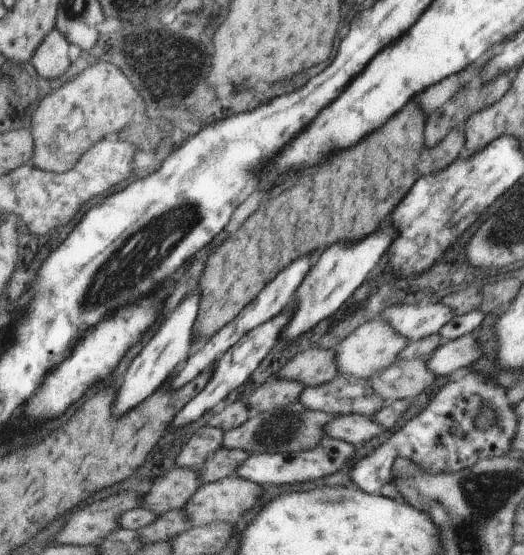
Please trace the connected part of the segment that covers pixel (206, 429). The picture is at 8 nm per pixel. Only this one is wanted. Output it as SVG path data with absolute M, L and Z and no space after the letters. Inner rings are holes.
M211 424L198 429L177 455L175 462L178 467L201 468L207 459L218 449L224 448L224 430Z

